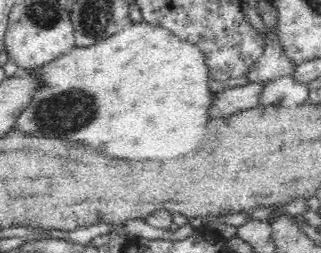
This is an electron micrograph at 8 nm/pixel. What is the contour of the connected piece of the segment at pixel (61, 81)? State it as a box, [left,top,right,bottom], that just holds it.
[16,23,215,160]

